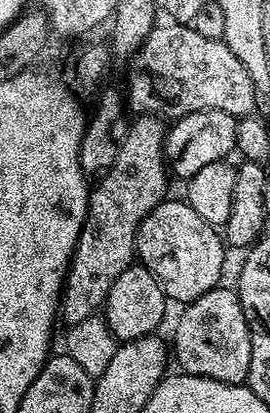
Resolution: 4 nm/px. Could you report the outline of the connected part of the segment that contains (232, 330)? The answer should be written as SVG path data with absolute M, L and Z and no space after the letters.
M219 287L200 295L200 299L189 302L183 309L186 310L174 325L174 345L172 341L172 357L178 360L177 368L181 372L216 379L220 383L243 384L252 363L252 343L237 292L233 288Z

